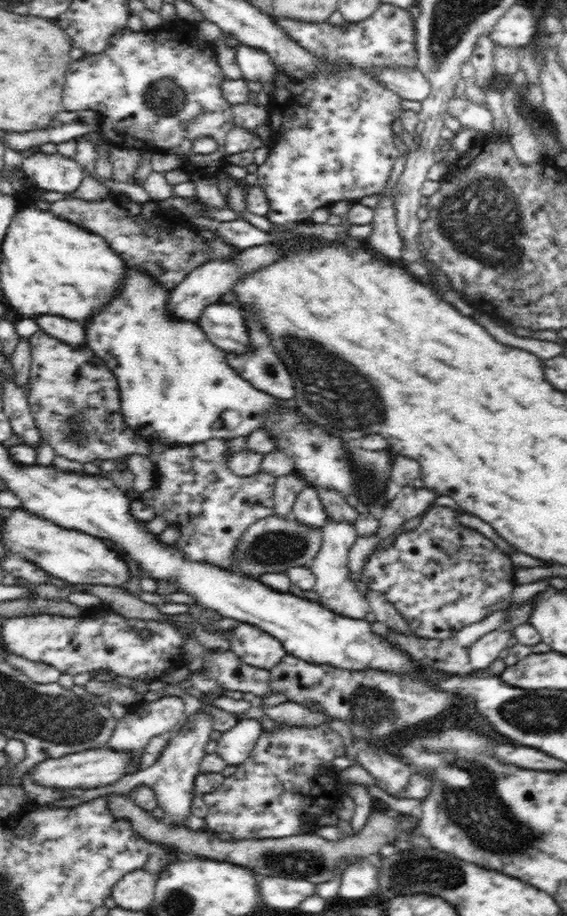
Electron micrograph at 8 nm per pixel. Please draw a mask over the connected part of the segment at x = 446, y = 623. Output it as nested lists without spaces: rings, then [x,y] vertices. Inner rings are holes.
[[[434,505],[428,510],[415,530],[396,536],[393,546],[387,550],[376,550],[367,561],[360,576],[369,590],[375,590],[400,612],[416,637],[446,640],[454,637],[470,624],[482,622],[497,610],[512,605],[515,565],[508,555],[500,551],[484,534],[462,526],[457,512],[446,506]]]

